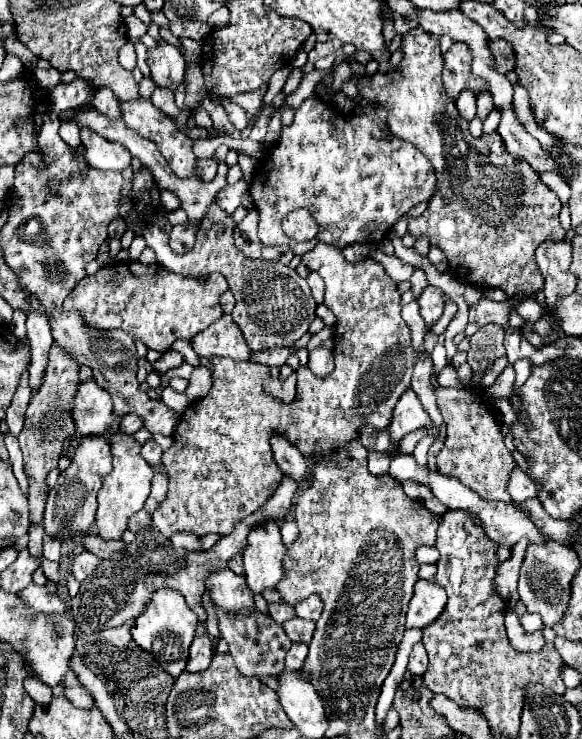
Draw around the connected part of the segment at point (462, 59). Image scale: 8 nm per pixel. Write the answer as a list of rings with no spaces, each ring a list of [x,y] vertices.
[[[455,42],[445,56],[443,84],[451,100],[457,100],[459,92],[467,88],[473,90],[475,94],[479,94],[481,90],[487,90],[485,82],[471,74],[471,52],[463,42]]]

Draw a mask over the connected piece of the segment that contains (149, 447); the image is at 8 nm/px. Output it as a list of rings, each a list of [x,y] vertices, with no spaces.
[[[153,439],[149,440],[142,446],[141,455],[145,458],[146,462],[153,467],[154,470],[165,470],[165,466],[161,460],[162,454],[162,448]]]

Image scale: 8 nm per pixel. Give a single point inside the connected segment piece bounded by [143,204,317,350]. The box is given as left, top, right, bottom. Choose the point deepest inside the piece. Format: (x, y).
(274, 307)

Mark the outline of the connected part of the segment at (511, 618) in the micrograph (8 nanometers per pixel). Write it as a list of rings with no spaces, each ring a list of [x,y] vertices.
[[[512,609],[507,611],[504,623],[509,641],[514,648],[519,648],[523,652],[537,652],[539,648],[545,646],[543,630],[537,630],[533,633],[524,632],[519,617]]]

